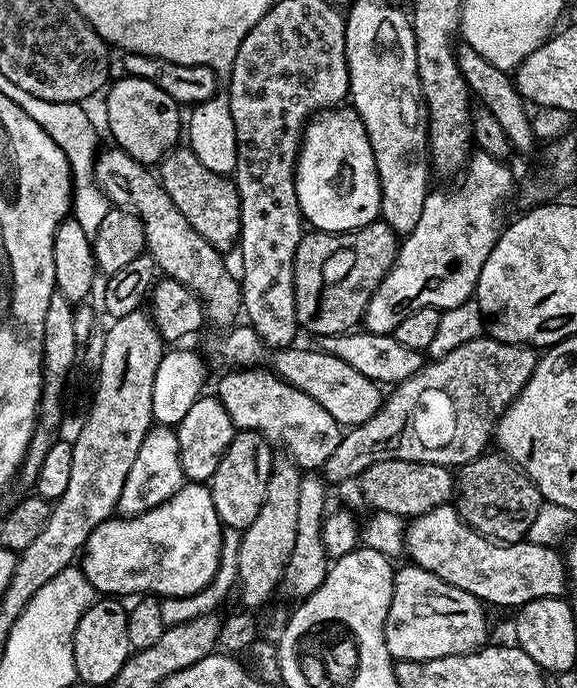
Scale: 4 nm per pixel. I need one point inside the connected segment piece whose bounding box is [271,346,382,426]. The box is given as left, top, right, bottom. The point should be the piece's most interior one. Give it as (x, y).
(351, 398)

